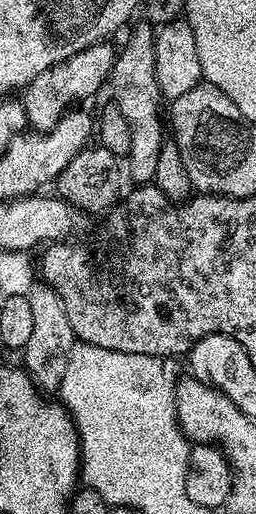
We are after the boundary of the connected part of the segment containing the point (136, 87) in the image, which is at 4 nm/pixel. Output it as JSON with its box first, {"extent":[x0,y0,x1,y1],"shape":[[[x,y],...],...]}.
{"extent":[110,22,166,186],"shape":[[[147,22],[135,24],[127,29],[129,32],[124,45],[119,45],[116,61],[112,67],[110,89],[112,88],[111,99],[118,106],[118,110],[122,110],[122,118],[126,118],[126,123],[130,126],[130,154],[126,157],[126,172],[131,179],[132,176],[136,179],[137,185],[141,186],[155,181],[158,150],[162,150],[166,139],[166,120],[165,117],[164,120],[160,117],[162,97],[158,78],[154,74],[156,34],[153,25]]]}

